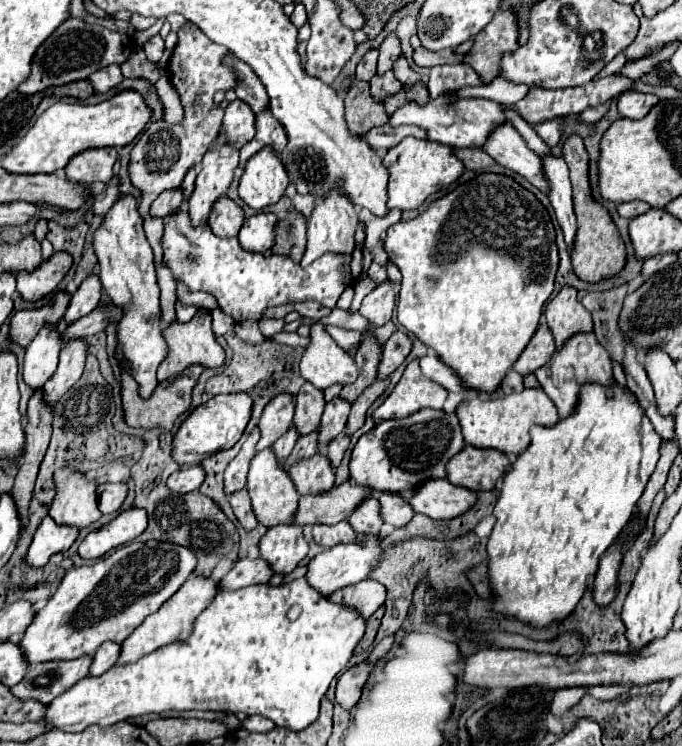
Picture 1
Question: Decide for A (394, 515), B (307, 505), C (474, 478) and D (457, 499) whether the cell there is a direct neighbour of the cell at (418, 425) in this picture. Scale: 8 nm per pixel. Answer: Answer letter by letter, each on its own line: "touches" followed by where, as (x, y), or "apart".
A: touches (388, 492)
B: touches (363, 486)
C: touches (452, 458)
D: touches (429, 481)

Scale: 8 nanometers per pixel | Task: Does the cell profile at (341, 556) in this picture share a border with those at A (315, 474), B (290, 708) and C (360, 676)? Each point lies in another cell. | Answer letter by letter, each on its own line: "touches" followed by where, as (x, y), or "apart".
A: apart
B: touches (314, 589)
C: apart

